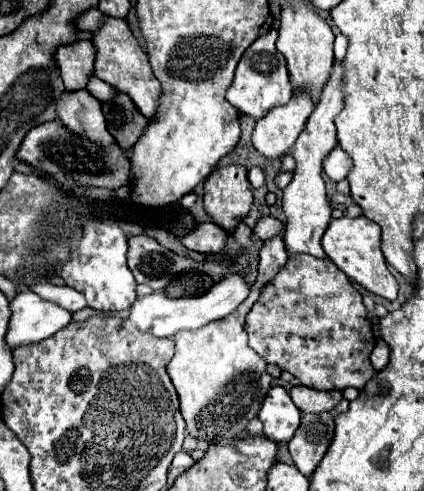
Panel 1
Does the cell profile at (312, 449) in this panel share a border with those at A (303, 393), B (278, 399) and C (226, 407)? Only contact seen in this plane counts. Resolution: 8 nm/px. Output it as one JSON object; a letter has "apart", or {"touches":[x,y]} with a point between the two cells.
{"A":{"touches":[322,411]},"B":{"touches":[296,429]},"C":"apart"}

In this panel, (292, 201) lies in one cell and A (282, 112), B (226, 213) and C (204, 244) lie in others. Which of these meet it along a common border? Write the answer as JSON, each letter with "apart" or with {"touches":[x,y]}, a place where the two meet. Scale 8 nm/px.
{"A":{"touches":[303,128]},"B":"apart","C":"apart"}

